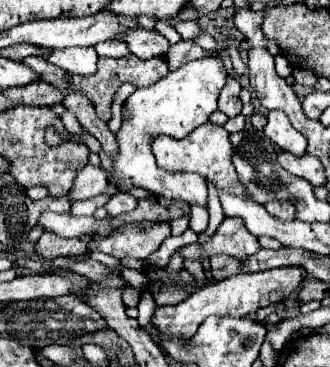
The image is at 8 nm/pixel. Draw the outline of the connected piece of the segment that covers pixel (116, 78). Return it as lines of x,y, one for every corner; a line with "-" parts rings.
131,56
131,58
99,58
97,62
99,70
97,74
93,76
71,76
71,86
77,86
83,94
89,94
91,102
95,104
95,110
97,110
97,116
101,116
105,122
109,122
111,118
111,102
113,102
113,94
117,92
117,88
123,84
123,82
131,82
135,84
137,88
143,88
143,86
151,86
155,84
157,80
161,80
167,72
169,72
169,66
167,66
167,60
163,58
149,58
149,60
141,60
137,56

